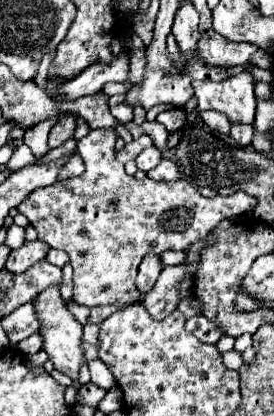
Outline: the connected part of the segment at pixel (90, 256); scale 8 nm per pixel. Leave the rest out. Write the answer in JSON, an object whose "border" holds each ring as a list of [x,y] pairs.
{"border":[[[112,129],[90,131],[86,137],[78,141],[78,153],[84,159],[84,173],[80,177],[72,177],[66,181],[58,181],[50,187],[42,187],[30,195],[30,199],[18,205],[18,211],[28,217],[28,221],[36,227],[38,239],[48,243],[52,249],[62,249],[70,255],[70,263],[74,267],[74,301],[78,305],[96,307],[96,305],[112,305],[112,303],[134,303],[140,293],[134,285],[136,269],[144,255],[154,253],[160,255],[168,249],[188,249],[190,243],[206,237],[222,219],[232,219],[246,213],[256,205],[256,199],[238,191],[234,195],[216,195],[204,197],[198,189],[178,179],[174,183],[152,181],[152,179],[136,179],[126,175],[124,165],[115,157],[115,144],[119,135]]]}

